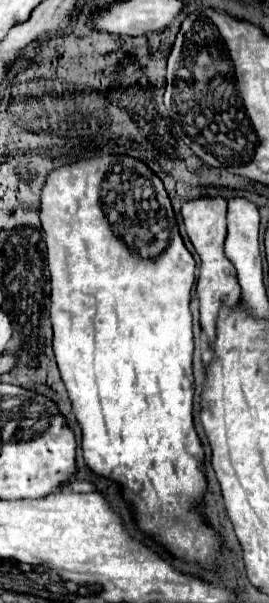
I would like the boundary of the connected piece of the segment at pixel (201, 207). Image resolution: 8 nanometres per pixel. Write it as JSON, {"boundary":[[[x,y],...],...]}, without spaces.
{"boundary":[[[200,198],[186,202],[182,206],[182,218],[186,226],[186,234],[194,244],[200,256],[200,276],[196,282],[196,294],[200,302],[200,326],[206,334],[208,346],[216,338],[216,320],[220,308],[236,308],[240,300],[240,286],[236,280],[236,270],[232,262],[224,256],[224,238],[226,238],[226,200],[222,198]]]}

